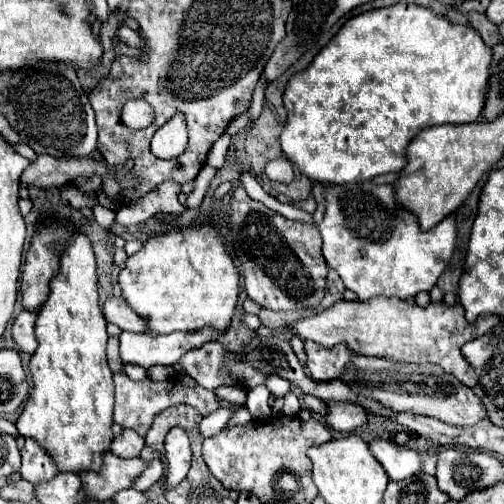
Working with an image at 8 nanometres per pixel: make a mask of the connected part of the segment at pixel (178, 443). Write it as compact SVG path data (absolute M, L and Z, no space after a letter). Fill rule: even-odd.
M173 427L165 439L165 457L167 457L167 473L165 473L165 489L175 489L187 475L191 467L191 447L189 437L181 427Z

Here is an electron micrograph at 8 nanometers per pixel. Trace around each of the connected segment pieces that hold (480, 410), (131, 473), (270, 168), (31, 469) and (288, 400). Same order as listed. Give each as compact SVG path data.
M355 355L339 379L347 387L355 389L355 393L363 393L363 397L371 397L371 401L377 401L379 405L397 413L409 411L417 415L429 415L457 427L471 427L485 419L485 407L479 397L467 385L437 365L411 365L391 359Z
M113 453L103 455L103 467L99 471L83 471L79 473L83 491L89 499L111 499L117 491L129 489L133 485L133 479L141 475L145 469L145 461L135 457L135 459L119 459Z
M277 157L277 159L269 161L265 167L265 173L271 181L277 183L291 183L293 177L295 177L293 167L285 157Z
M35 439L25 441L25 447L21 449L21 457L23 457L21 477L27 479L29 483L47 481L57 475L55 461L51 461L51 455Z
M289 393L289 395L285 395L283 399L285 399L283 415L287 415L287 417L297 417L299 411L301 411L301 403L299 403L297 395L295 395L295 393Z

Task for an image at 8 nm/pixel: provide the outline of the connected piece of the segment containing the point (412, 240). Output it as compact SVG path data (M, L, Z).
M349 183L349 185L327 185L327 211L317 229L323 239L323 257L343 279L345 287L351 289L359 301L367 301L375 295L413 299L421 291L431 291L447 267L455 249L455 221L453 215L445 217L431 231L421 231L411 213L403 213L405 219L397 219L397 205L391 185Z

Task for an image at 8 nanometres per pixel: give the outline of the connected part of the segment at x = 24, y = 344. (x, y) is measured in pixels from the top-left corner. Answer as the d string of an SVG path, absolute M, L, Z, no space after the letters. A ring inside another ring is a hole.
M21 311L17 315L17 319L13 321L13 327L11 327L13 341L25 353L33 353L37 349L37 341L35 341L35 335L33 335L35 319L37 319L37 313L33 313L33 311Z

